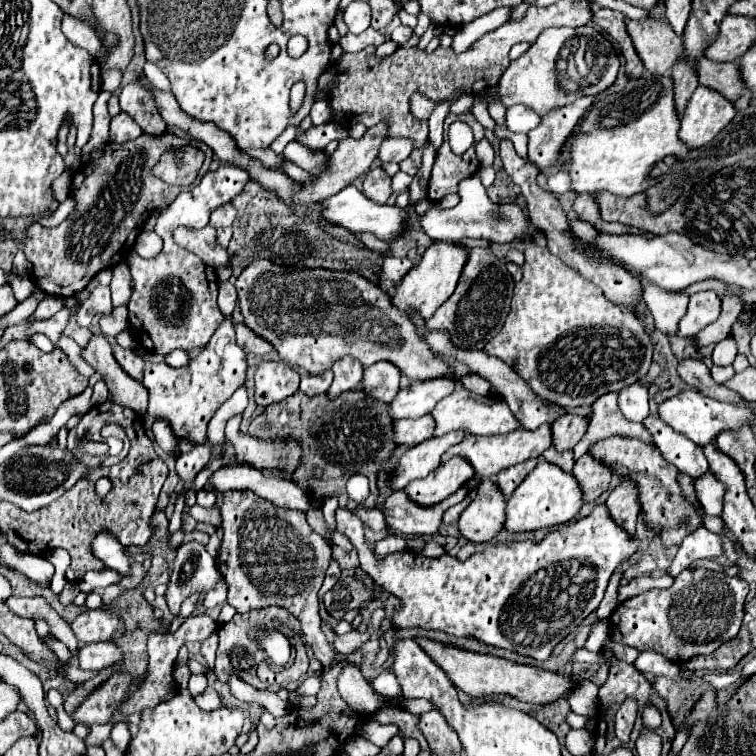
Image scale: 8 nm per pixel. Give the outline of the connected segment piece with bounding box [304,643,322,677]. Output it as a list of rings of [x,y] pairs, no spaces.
[[[304,644],[305,645],[305,648],[306,648],[306,652],[307,652],[307,655],[308,655],[308,658],[309,658],[309,668],[305,674],[306,677],[309,677],[309,676],[320,676],[322,671],[322,665],[321,663],[316,659],[314,658],[314,654],[313,654],[313,651],[311,649],[311,647],[308,645],[308,644]]]

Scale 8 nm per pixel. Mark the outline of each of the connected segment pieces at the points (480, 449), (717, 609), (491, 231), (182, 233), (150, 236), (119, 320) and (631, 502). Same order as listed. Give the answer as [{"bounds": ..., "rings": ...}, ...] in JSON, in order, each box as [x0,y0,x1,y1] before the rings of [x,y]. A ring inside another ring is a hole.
[{"bounds":[442,424,552,478],"rings":[[[542,424],[536,430],[526,430],[526,428],[518,428],[514,432],[508,432],[506,436],[494,434],[494,436],[466,436],[460,444],[456,444],[454,448],[450,448],[444,456],[442,462],[446,462],[452,456],[466,456],[466,460],[470,460],[470,464],[476,470],[476,476],[480,478],[490,478],[492,474],[498,474],[518,462],[524,462],[528,458],[540,458],[544,450],[548,450],[552,446],[552,424]]]},{"bounds":[610,568,748,662],"rings":[[[708,568],[684,570],[668,590],[652,588],[624,600],[612,616],[610,626],[616,642],[638,650],[654,650],[672,662],[686,662],[700,654],[712,654],[720,644],[734,638],[742,624],[748,584]]]},{"bounds":[420,172,544,244],"rings":[[[478,172],[472,176],[466,176],[460,184],[458,184],[458,194],[460,194],[460,202],[458,206],[450,208],[450,210],[442,210],[438,206],[432,206],[420,220],[424,232],[432,238],[432,240],[458,240],[462,236],[466,238],[484,238],[490,242],[500,242],[500,244],[510,244],[514,240],[520,242],[534,242],[536,234],[544,234],[540,228],[536,228],[524,214],[524,210],[516,204],[516,202],[502,202],[502,204],[494,204],[488,196],[486,196],[486,188],[480,182]]]},{"bounds":[174,228,230,266],"rings":[[[176,228],[174,230],[174,242],[190,252],[194,252],[200,260],[204,260],[204,264],[208,266],[224,266],[230,262],[228,252],[224,248],[218,248],[216,244],[216,232],[214,228]]]},{"bounds":[134,231,163,259],"rings":[[[141,231],[134,245],[136,252],[145,259],[156,257],[162,248],[163,241],[154,231]]]},{"bounds":[100,306,130,337],"rings":[[[120,306],[120,308],[114,310],[112,316],[102,316],[100,326],[102,326],[102,334],[104,336],[116,337],[130,326],[128,324],[128,308]]]},{"bounds":[606,480,640,534],"rings":[[[622,480],[618,488],[612,490],[612,494],[606,500],[606,506],[610,508],[610,516],[622,524],[630,534],[634,534],[636,518],[640,514],[640,502],[638,502],[638,484],[634,480]]]}]

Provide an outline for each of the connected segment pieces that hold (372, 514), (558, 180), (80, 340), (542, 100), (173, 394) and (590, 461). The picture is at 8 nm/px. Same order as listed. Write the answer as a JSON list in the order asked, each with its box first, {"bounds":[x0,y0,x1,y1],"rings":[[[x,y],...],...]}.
[{"bounds":[354,510,388,532],"rings":[[[354,510],[360,520],[370,526],[374,532],[384,532],[388,526],[386,526],[386,520],[384,520],[384,512],[382,510]]]},{"bounds":[548,172,570,194],"rings":[[[566,172],[552,174],[548,178],[548,190],[552,194],[566,194],[566,192],[570,192],[570,176]]]},{"bounds":[64,318,92,348],"rings":[[[72,318],[72,320],[68,322],[66,330],[64,330],[64,336],[70,336],[76,344],[80,344],[80,346],[84,348],[86,340],[90,340],[90,338],[92,338],[92,332],[90,332],[90,328],[80,328],[80,326],[76,324],[76,320]]]},{"bounds":[485,28,620,115],"rings":[[[546,28],[546,32],[542,32],[542,36],[538,36],[538,40],[532,44],[532,48],[524,56],[520,56],[518,60],[510,62],[508,70],[500,78],[500,84],[496,88],[496,96],[493,88],[489,88],[486,91],[485,103],[488,106],[496,97],[499,100],[501,99],[501,102],[506,107],[514,106],[514,104],[524,104],[524,106],[532,108],[538,114],[544,115],[552,109],[560,108],[560,106],[566,106],[566,104],[574,102],[580,96],[598,94],[598,92],[606,90],[616,80],[616,74],[618,74],[618,68],[620,68],[618,54],[614,52],[614,48],[612,48],[610,42],[608,42],[606,54],[608,54],[608,68],[606,68],[604,76],[598,80],[598,84],[596,86],[588,86],[586,90],[580,90],[580,92],[566,94],[562,88],[558,88],[558,72],[554,68],[556,58],[558,58],[558,28]]]},{"bounds":[142,280,246,444],"rings":[[[230,280],[218,282],[218,306],[224,312],[226,320],[218,326],[218,332],[212,336],[210,344],[190,360],[184,368],[172,368],[166,362],[144,360],[144,378],[142,384],[150,392],[150,406],[146,412],[144,428],[150,430],[156,418],[166,418],[170,428],[178,438],[192,440],[202,444],[206,440],[206,424],[212,420],[214,412],[232,396],[232,392],[244,384],[246,376],[246,352],[234,340],[232,310],[236,304],[236,288]]]},{"bounds":[572,452,610,502],"rings":[[[586,452],[582,458],[576,460],[572,474],[576,476],[586,502],[596,500],[610,482],[610,468],[606,464],[602,464],[598,458],[594,458],[590,452]]]}]

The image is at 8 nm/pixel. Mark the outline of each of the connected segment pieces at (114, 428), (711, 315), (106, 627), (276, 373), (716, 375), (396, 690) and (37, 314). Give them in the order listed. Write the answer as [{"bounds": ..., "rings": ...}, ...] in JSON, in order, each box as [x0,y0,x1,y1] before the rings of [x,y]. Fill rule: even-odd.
[{"bounds":[102,424,130,452],"rings":[[[106,424],[106,426],[102,428],[102,436],[116,436],[116,438],[120,438],[120,440],[124,442],[124,450],[128,452],[128,448],[130,448],[130,444],[128,444],[128,438],[126,438],[124,430],[122,430],[118,424]]]},{"bounds":[678,290,720,338],"rings":[[[704,290],[690,296],[688,312],[678,324],[678,336],[688,338],[698,334],[704,326],[712,324],[720,316],[720,298],[714,290]]]},{"bounds":[70,610,124,644],"rings":[[[90,610],[80,614],[70,624],[70,628],[82,644],[96,640],[112,640],[114,636],[120,636],[124,632],[124,624],[118,620],[118,616],[104,610]]]},{"bounds":[256,362,298,406],"rings":[[[262,362],[256,370],[256,404],[268,406],[292,396],[298,390],[298,372],[282,362]]]},{"bounds":[710,364,734,382],"rings":[[[712,364],[710,372],[712,372],[712,378],[714,378],[716,382],[726,382],[726,380],[730,380],[730,378],[734,376],[734,368],[732,368],[732,366],[718,366],[718,364]]]},{"bounds":[372,668,402,696],"rings":[[[384,668],[384,670],[374,678],[372,686],[374,686],[374,690],[376,690],[378,694],[382,694],[382,696],[400,696],[402,692],[400,692],[400,686],[398,686],[396,682],[398,682],[398,680],[396,680],[396,676],[392,674],[392,670],[390,670],[390,668]]]},{"bounds":[27,295,63,322],"rings":[[[46,295],[46,297],[38,304],[35,312],[30,315],[27,320],[30,322],[46,320],[52,317],[56,312],[63,308],[62,300],[58,300],[54,296]]]}]

